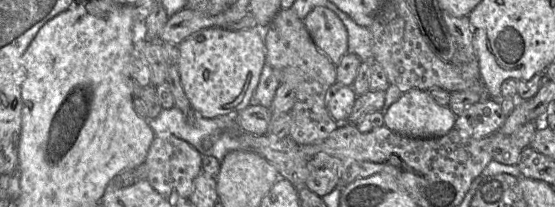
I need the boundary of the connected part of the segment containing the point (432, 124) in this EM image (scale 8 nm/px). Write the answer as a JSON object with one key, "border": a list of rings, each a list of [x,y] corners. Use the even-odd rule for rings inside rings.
{"border":[[[412,88],[401,94],[384,113],[384,125],[414,138],[441,137],[455,127],[456,115],[435,102],[427,90]]]}

